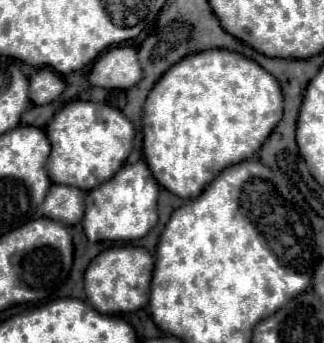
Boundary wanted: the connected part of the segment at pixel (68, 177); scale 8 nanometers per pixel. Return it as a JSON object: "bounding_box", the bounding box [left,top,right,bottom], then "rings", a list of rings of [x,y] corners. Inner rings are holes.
{"bounding_box":[47,101,135,191],"rings":[[[71,101],[49,121],[47,137],[51,143],[51,155],[47,159],[51,181],[91,191],[109,181],[123,167],[133,149],[135,129],[115,107],[93,101]]]}

